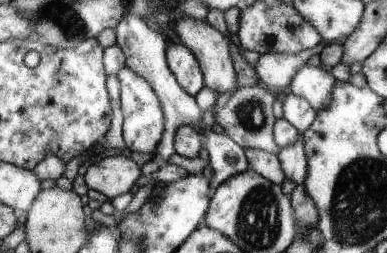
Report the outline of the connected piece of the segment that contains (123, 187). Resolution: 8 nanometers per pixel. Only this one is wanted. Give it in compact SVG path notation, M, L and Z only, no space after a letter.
M115 154L91 164L84 174L84 180L89 189L114 200L126 192L135 191L144 176L145 170L141 170L130 157Z

